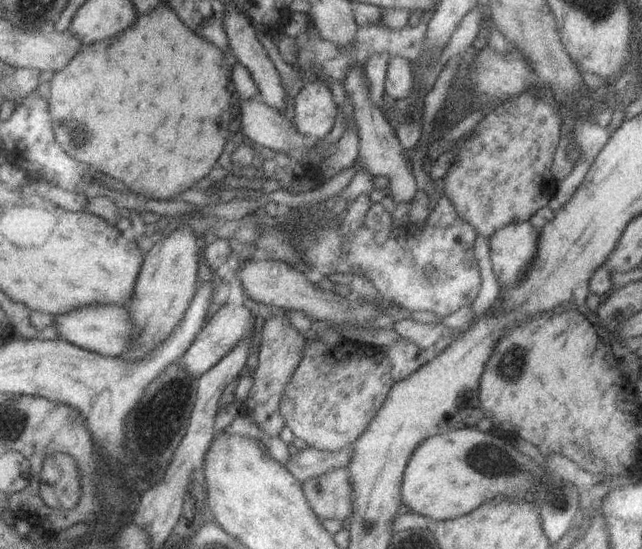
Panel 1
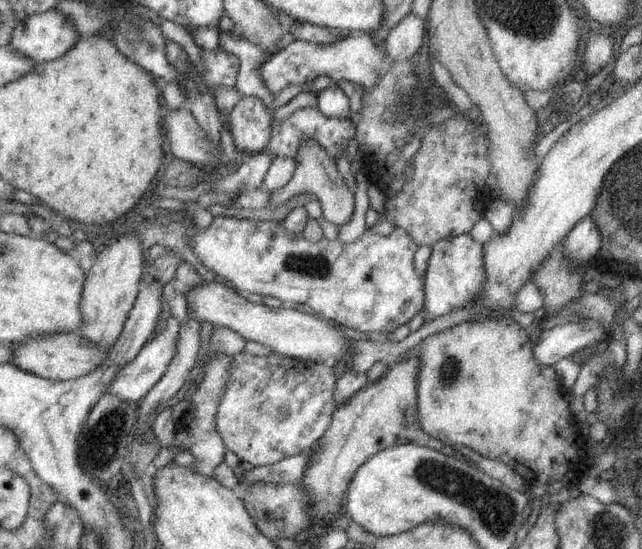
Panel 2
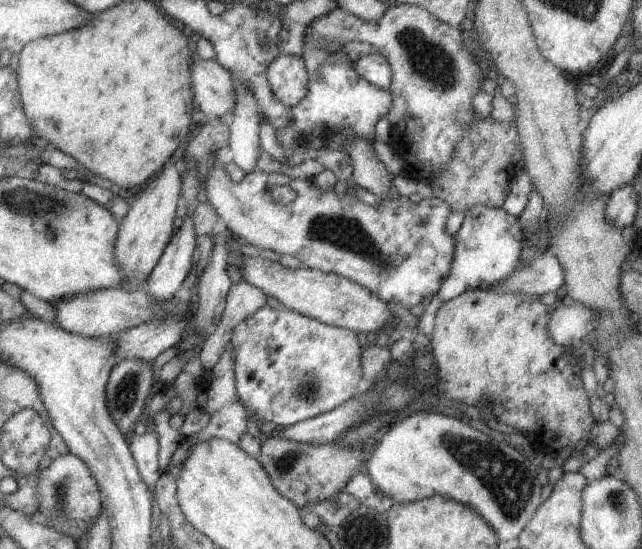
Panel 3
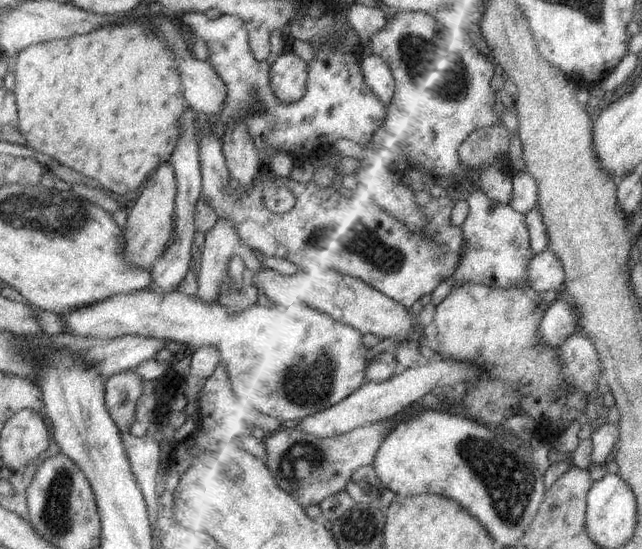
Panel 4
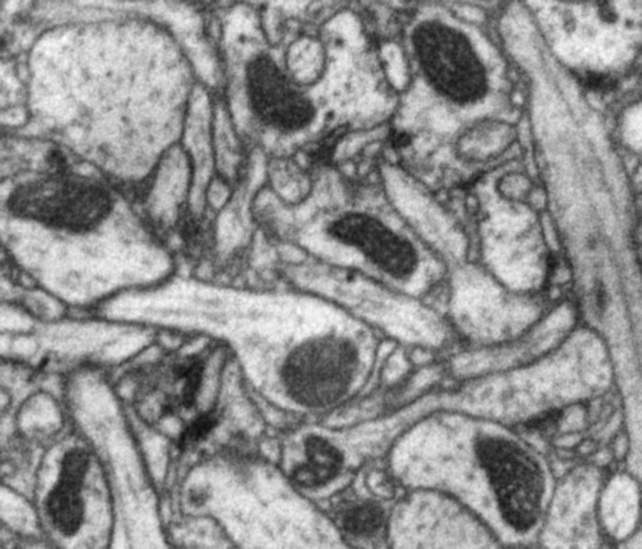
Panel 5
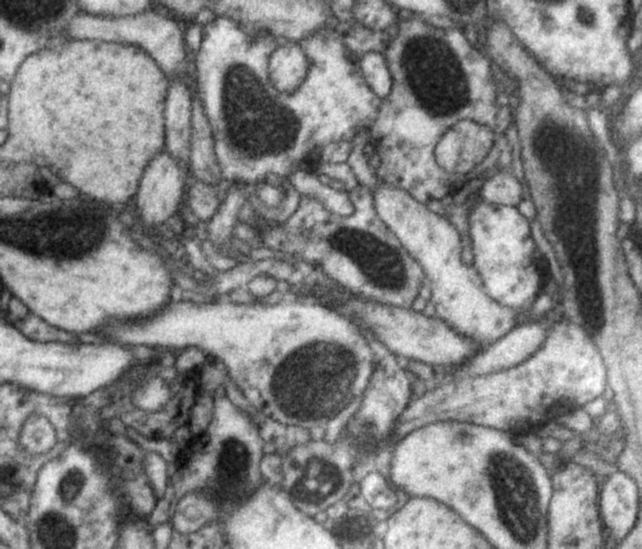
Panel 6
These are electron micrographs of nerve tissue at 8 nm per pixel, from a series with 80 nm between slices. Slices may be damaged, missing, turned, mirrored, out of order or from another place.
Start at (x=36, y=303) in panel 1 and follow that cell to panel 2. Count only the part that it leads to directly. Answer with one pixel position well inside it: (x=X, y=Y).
(x=9, y=287)

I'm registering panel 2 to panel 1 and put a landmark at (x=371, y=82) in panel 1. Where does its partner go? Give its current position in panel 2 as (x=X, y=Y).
(x=307, y=99)

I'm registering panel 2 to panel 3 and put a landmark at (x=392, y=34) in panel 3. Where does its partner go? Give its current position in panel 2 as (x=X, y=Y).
(x=352, y=68)

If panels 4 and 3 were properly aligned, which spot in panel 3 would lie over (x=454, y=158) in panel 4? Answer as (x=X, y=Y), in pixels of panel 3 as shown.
(x=452, y=162)

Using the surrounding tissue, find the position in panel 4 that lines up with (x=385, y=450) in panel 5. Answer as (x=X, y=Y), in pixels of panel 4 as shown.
(x=376, y=455)

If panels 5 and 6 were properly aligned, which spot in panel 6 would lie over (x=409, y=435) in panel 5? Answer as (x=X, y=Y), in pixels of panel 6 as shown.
(x=404, y=443)

